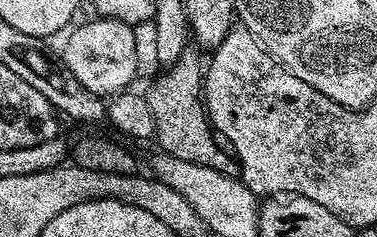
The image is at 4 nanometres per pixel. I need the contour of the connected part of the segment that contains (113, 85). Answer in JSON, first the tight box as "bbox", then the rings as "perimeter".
{"bbox":[62,17,137,96],"perimeter":[[[93,17],[93,22],[84,22],[64,42],[64,62],[62,66],[71,78],[76,80],[82,88],[99,96],[115,96],[127,91],[132,78],[137,77],[136,57],[134,56],[134,32],[132,27],[126,25],[122,20],[113,18]]]}

